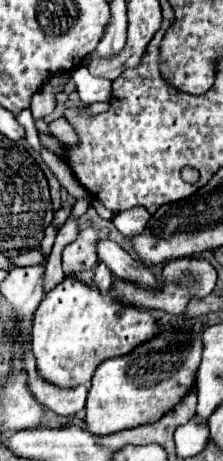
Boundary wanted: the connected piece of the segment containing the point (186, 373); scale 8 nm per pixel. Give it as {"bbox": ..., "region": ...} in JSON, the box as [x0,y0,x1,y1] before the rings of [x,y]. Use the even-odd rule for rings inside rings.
{"bbox":[84,333,202,435],"region":[[[190,333],[190,357],[186,357],[186,361],[182,361],[182,365],[178,365],[178,369],[174,369],[174,377],[162,377],[162,381],[158,381],[158,385],[134,385],[134,381],[130,381],[130,357],[126,357],[126,355],[104,361],[96,369],[96,373],[92,377],[92,387],[88,391],[86,419],[84,419],[86,429],[92,435],[110,435],[110,433],[138,427],[144,423],[154,423],[166,411],[176,407],[194,385],[196,369],[198,369],[200,355],[202,355],[200,337],[202,337],[202,333],[198,333],[198,335]]]}

